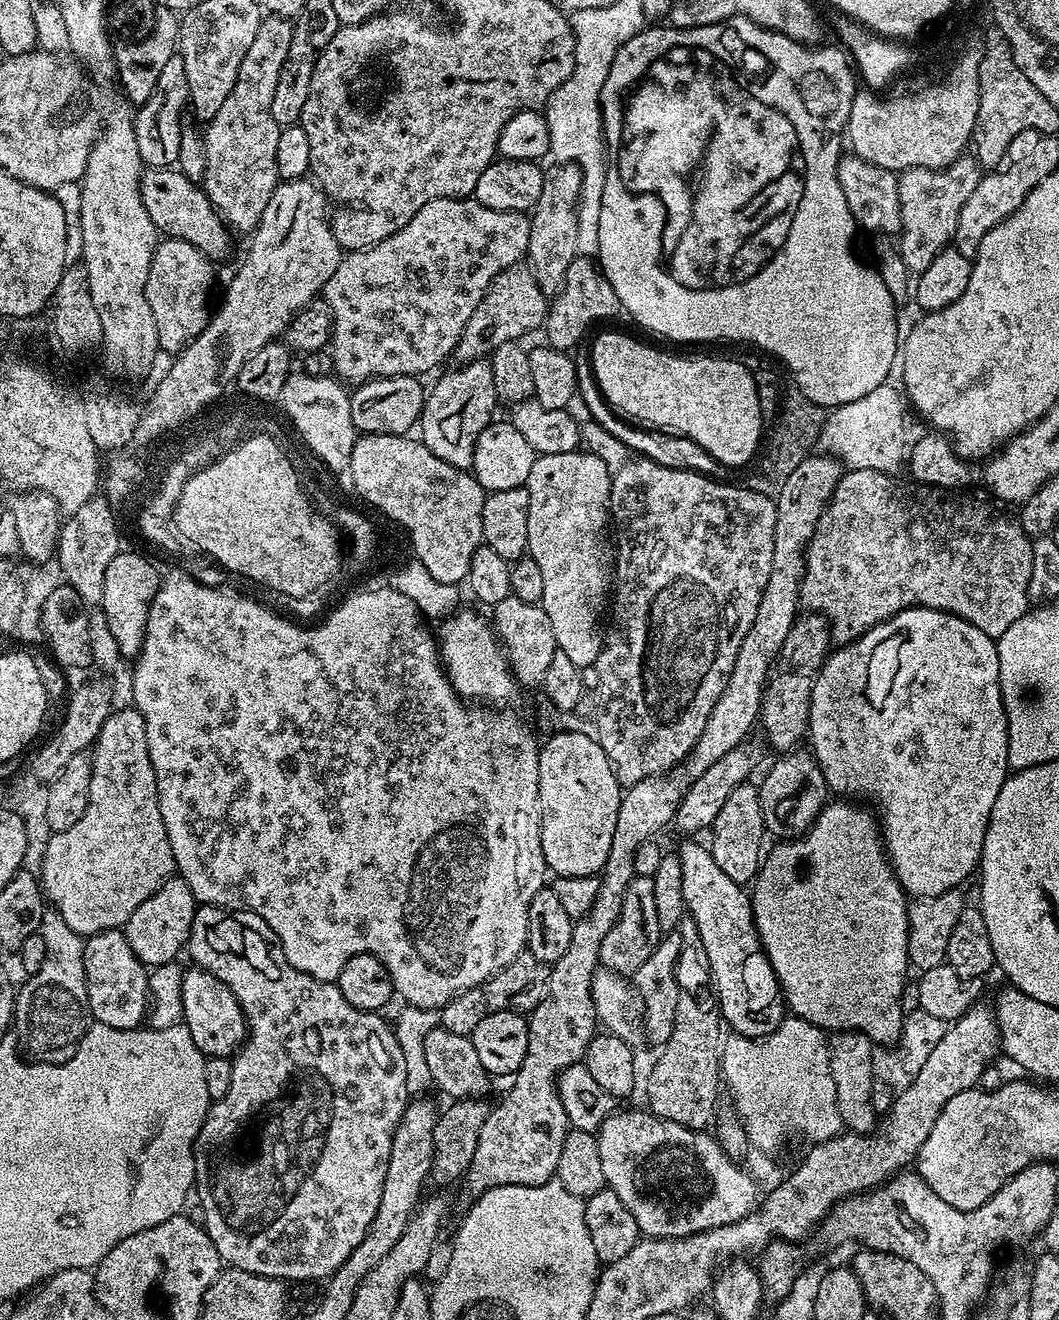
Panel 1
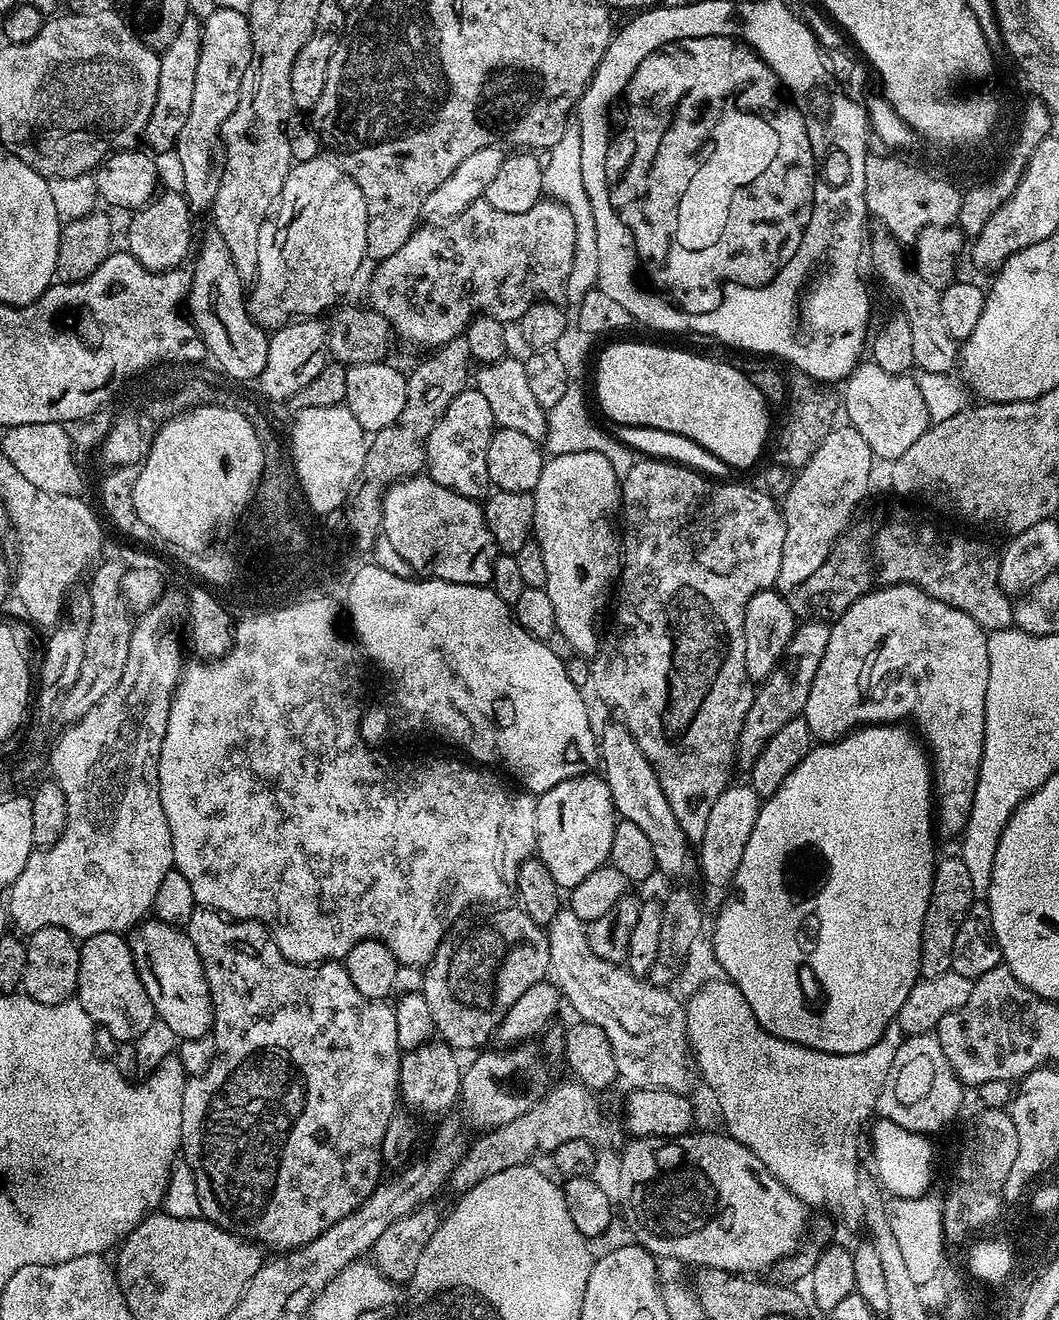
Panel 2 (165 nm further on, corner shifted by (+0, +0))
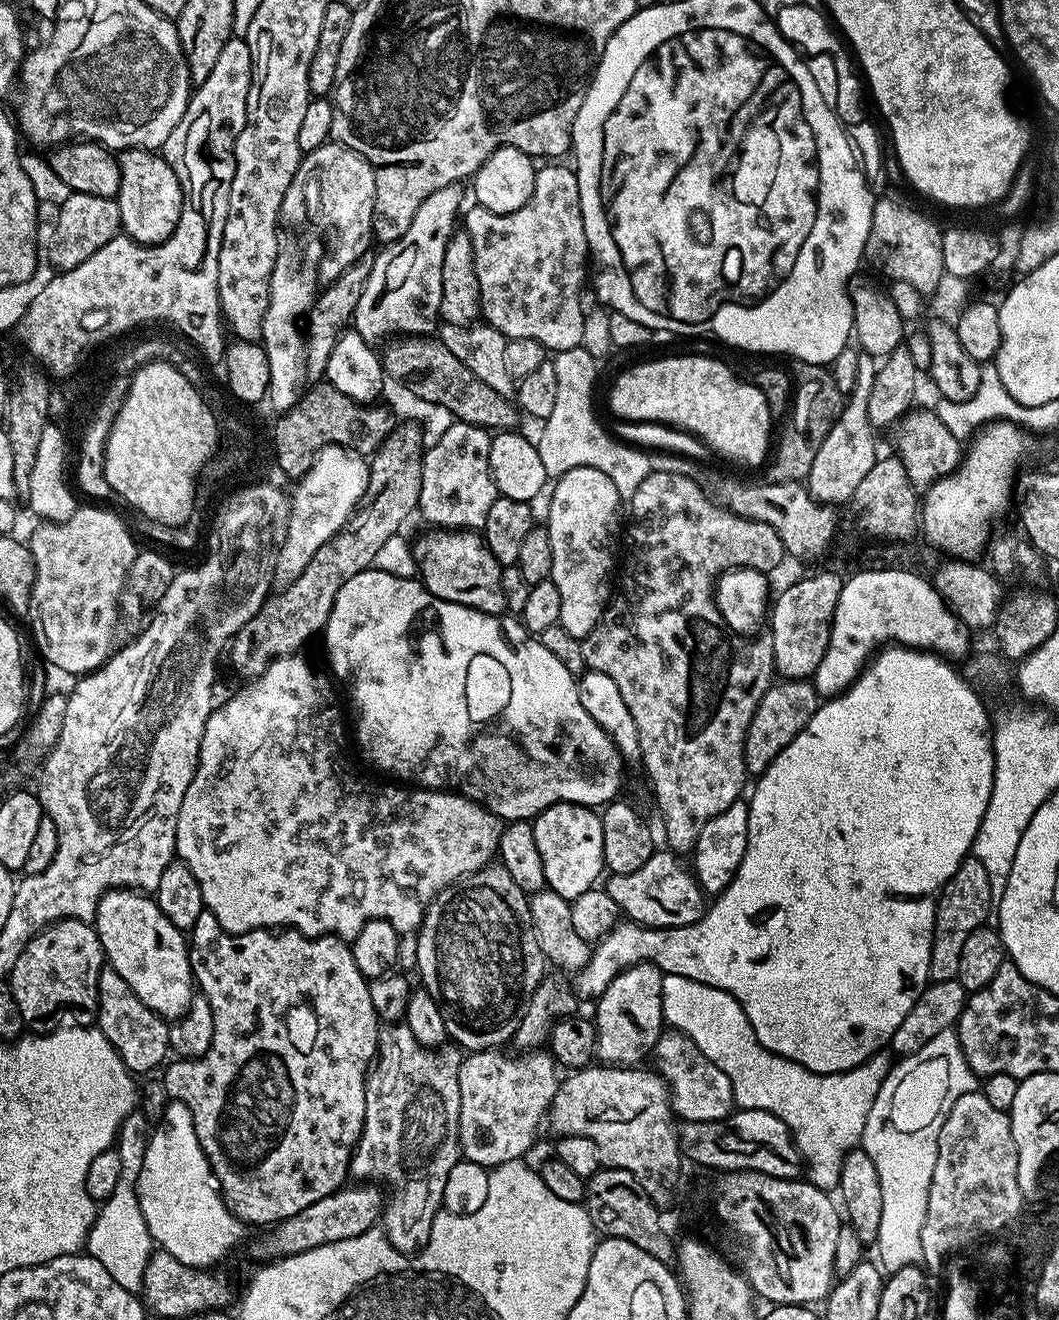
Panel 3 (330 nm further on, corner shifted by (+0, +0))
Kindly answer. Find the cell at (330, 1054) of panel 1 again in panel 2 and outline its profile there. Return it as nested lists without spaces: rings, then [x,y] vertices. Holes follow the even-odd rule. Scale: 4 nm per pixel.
[[[197,906],[186,925],[190,942],[198,950],[204,967],[208,993],[212,995],[212,1030],[216,1040],[214,1062],[204,1076],[193,1076],[184,1085],[182,1094],[182,1149],[183,1163],[194,1174],[194,1186],[200,1203],[200,1216],[240,1239],[265,1249],[277,1248],[277,1253],[290,1252],[303,1244],[314,1242],[318,1234],[330,1230],[334,1222],[342,1222],[348,1214],[358,1210],[372,1192],[377,1191],[380,1180],[380,1156],[384,1152],[386,1130],[392,1117],[397,1115],[400,1091],[401,1048],[398,1044],[398,1027],[393,1005],[384,1000],[367,1000],[350,982],[343,963],[295,964],[278,950],[272,933],[259,920],[234,920],[225,918],[211,908]]]

